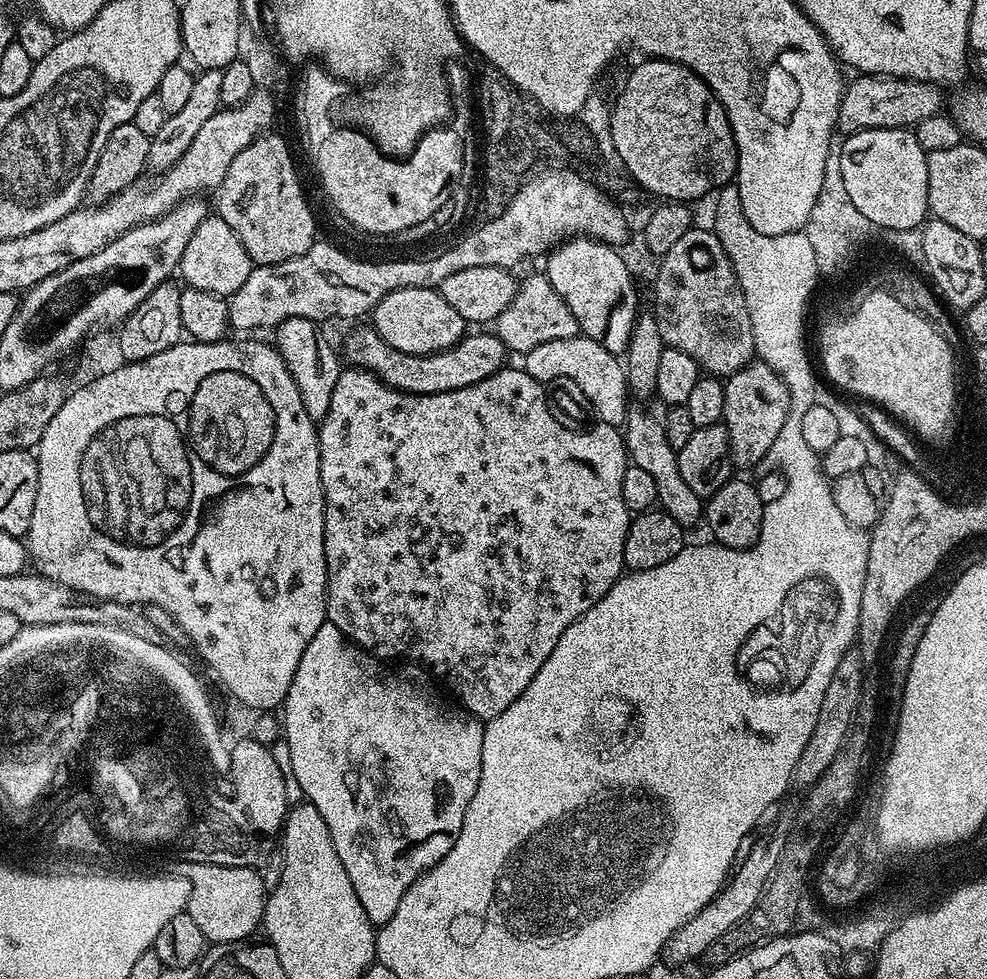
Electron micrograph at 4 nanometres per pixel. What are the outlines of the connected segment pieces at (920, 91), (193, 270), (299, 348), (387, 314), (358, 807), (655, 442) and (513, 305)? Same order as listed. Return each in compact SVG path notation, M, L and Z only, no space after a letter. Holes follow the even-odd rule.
M860 74L857 80L847 85L844 90L844 98L840 103L839 131L844 134L861 132L862 130L878 130L879 128L906 128L915 129L917 124L931 116L941 115L944 104L944 96L939 87L930 84L926 80L899 80L897 76L870 76Z
M209 214L190 237L186 254L182 254L180 259L178 272L184 275L183 283L187 287L227 298L235 294L246 278L250 278L253 267L252 259L246 254L246 246L242 246L238 234L234 234L234 230L222 222L219 214Z
M290 318L276 325L274 329L274 347L286 362L298 390L302 394L302 406L306 406L306 414L317 422L326 418L326 410L330 410L330 398L334 398L334 386L342 371L342 360L336 352L320 337L317 321L306 318Z
M403 288L386 294L372 309L370 324L394 350L423 356L452 348L466 334L466 321L435 288Z
M325 623L318 630L318 634L314 634L314 638L310 638L310 646L306 646L306 650L302 650L302 658L298 662L298 670L294 670L294 678L290 682L290 690L286 694L282 705L282 736L288 739L288 760L286 756L286 764L290 769L291 779L298 787L304 791L303 799L309 804L313 804L318 810L318 814L322 814L323 820L326 821L326 830L330 830L330 838L334 842L334 850L338 850L338 858L342 858L342 866L346 866L346 874L350 878L350 882L354 885L354 894L358 894L358 902L362 902L362 910L366 910L366 918L370 918L373 926L379 926L390 922L390 918L394 918L394 910L398 910L398 902L402 902L402 894L406 894L406 890L410 890L410 886L419 876L428 871L429 868L439 862L442 858L446 858L446 854L450 854L450 850L454 846L454 842L458 838L458 834L462 830L462 818L466 818L466 806L470 802L470 798L474 798L474 790L478 790L478 782L482 774L482 738L484 737L484 724L477 720L475 716L461 710L455 703L444 704L444 700L436 692L428 689L428 684L420 676L415 676L412 672L387 672L385 665L377 660L375 656L365 652L359 644L353 644L342 630L338 630L338 626Z
M658 400L642 402L638 407L631 407L628 411L628 417L624 423L625 449L631 463L636 464L640 469L653 475L654 484L658 491L657 503L664 511L676 522L685 528L691 528L699 519L704 516L703 499L690 489L682 479L679 473L677 462L677 449L669 444L666 438L665 414L667 407ZM646 404L646 405L644 405Z
M547 275L528 276L516 289L516 297L502 310L502 314L494 321L494 334L504 344L509 353L523 354L542 346L542 342L554 342L562 338L574 338L581 335L574 314L570 314L570 306L558 298L554 286L550 286Z

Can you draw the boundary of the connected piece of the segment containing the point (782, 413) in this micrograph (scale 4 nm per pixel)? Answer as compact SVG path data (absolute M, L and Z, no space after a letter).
M756 358L742 370L724 380L726 406L722 423L728 428L732 458L737 465L751 469L774 446L774 438L782 434L782 426L792 408L786 382L771 366Z

